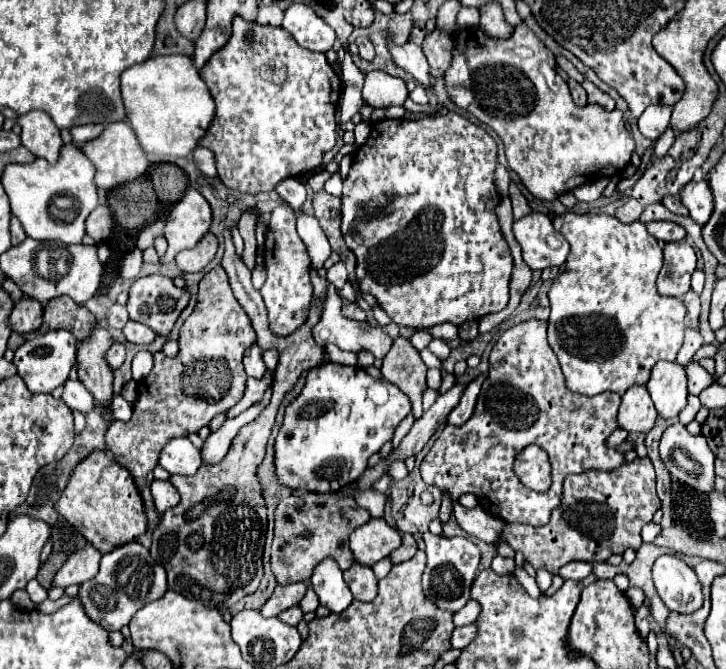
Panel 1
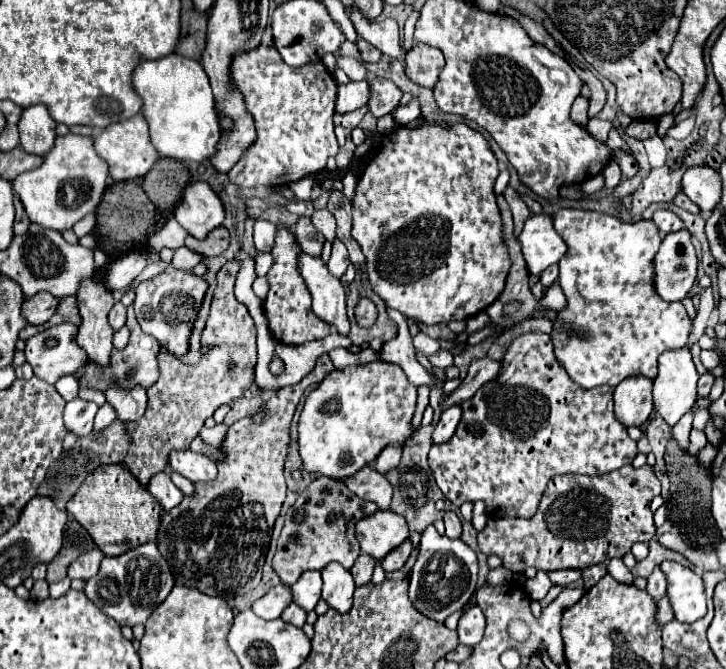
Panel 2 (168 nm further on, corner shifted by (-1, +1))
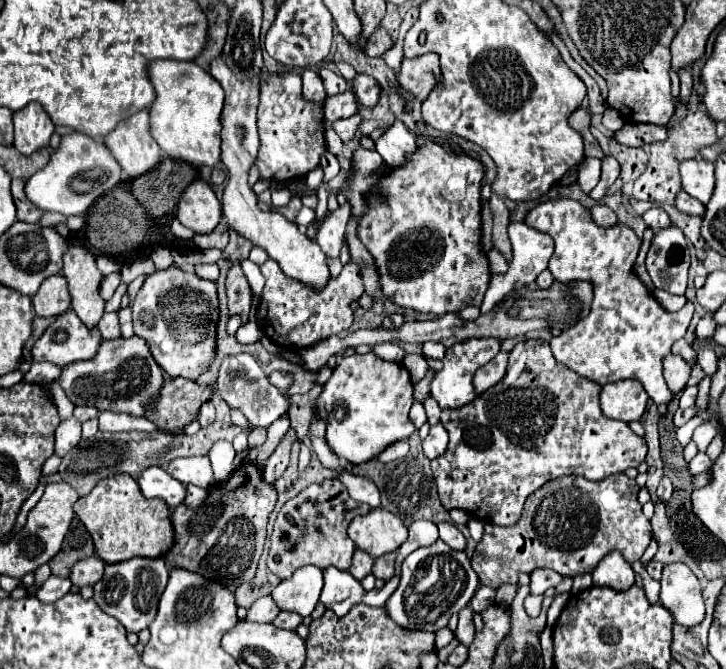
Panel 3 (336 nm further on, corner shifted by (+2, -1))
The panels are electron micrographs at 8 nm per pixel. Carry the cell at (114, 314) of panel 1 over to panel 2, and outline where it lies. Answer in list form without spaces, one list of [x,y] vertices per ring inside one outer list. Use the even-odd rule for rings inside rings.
[[[115,303],[115,305],[113,305],[113,309],[111,309],[111,313],[109,313],[109,323],[111,323],[111,327],[113,327],[115,331],[119,331],[119,329],[125,325],[125,313],[127,313],[127,309],[125,309],[123,303]]]

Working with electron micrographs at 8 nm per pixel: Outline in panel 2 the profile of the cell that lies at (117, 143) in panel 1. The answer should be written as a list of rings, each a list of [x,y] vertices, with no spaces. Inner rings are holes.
[[[141,113],[103,129],[95,137],[95,149],[109,163],[109,173],[111,173],[113,181],[129,181],[129,179],[143,177],[159,159],[159,153],[153,147],[149,133],[147,133],[147,121]]]

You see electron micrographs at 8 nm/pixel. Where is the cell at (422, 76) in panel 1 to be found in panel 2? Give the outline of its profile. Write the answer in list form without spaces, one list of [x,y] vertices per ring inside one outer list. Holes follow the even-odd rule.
[[[349,7],[345,11],[347,11],[355,31],[359,33],[359,37],[363,37],[365,41],[375,45],[377,49],[381,49],[389,57],[401,57],[403,55],[403,49],[399,43],[399,29],[397,29],[395,19],[369,21],[361,15],[361,11],[357,7]]]

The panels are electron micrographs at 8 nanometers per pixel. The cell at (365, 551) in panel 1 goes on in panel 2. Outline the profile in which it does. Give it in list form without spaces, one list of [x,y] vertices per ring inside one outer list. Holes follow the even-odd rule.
[[[375,511],[373,515],[357,521],[357,541],[361,553],[383,559],[389,551],[399,547],[409,537],[405,517],[393,511]]]

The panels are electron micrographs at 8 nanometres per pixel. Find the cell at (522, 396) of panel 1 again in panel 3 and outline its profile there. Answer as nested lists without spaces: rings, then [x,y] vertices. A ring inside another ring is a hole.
[[[520,341],[512,351],[510,351],[510,359],[508,359],[508,371],[504,375],[504,379],[500,383],[496,383],[494,387],[490,387],[488,391],[484,391],[482,395],[478,395],[474,401],[470,401],[464,407],[458,409],[442,409],[440,421],[446,427],[446,431],[450,433],[450,443],[448,449],[442,457],[436,457],[432,461],[432,473],[434,473],[434,481],[438,487],[438,495],[442,505],[450,511],[450,509],[466,509],[470,511],[470,515],[474,515],[476,519],[484,521],[484,523],[496,523],[496,525],[514,525],[524,509],[524,503],[528,499],[530,493],[534,493],[538,487],[542,487],[546,481],[562,477],[562,475],[582,475],[590,481],[600,481],[606,479],[610,475],[622,473],[628,467],[638,467],[644,457],[646,457],[646,441],[638,435],[632,433],[632,429],[628,427],[628,423],[618,423],[614,419],[606,419],[606,415],[600,409],[600,391],[602,387],[594,381],[588,381],[580,375],[576,375],[574,371],[570,371],[568,367],[564,367],[562,363],[558,363],[552,353],[550,353],[550,345],[546,341]]]

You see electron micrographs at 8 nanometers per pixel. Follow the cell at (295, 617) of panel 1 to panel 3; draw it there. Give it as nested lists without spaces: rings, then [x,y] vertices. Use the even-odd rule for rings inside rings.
[[[280,611],[272,623],[280,629],[296,629],[302,623],[302,615],[292,613],[292,611]]]

